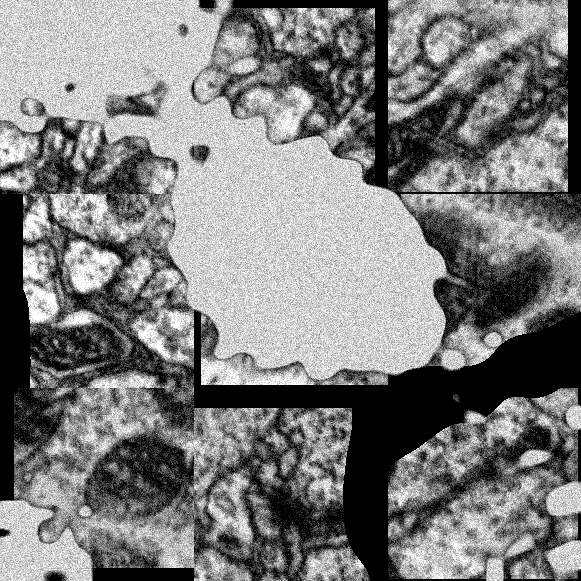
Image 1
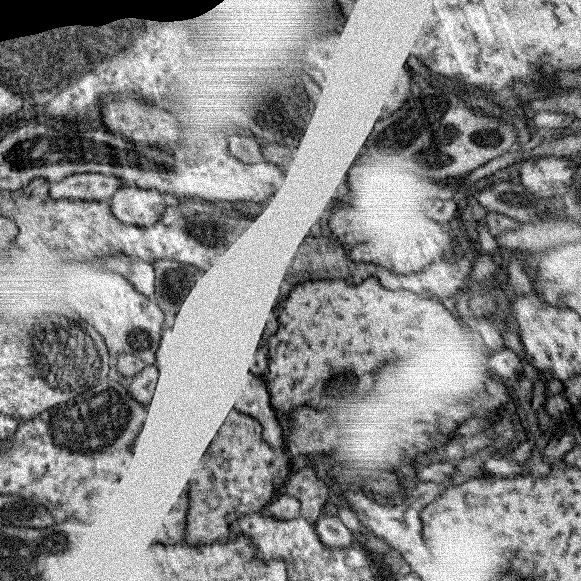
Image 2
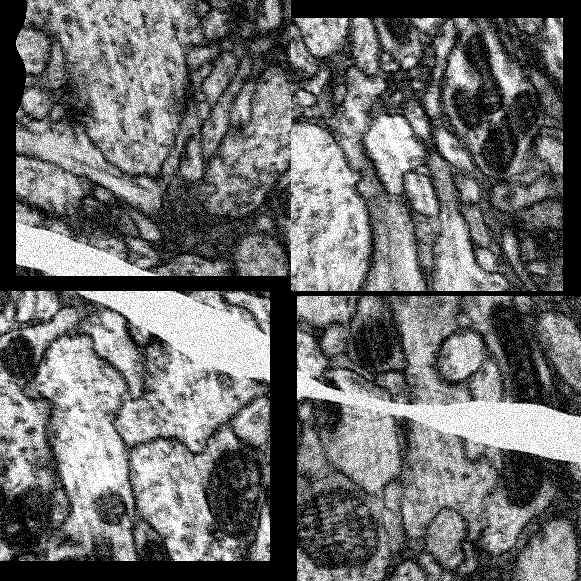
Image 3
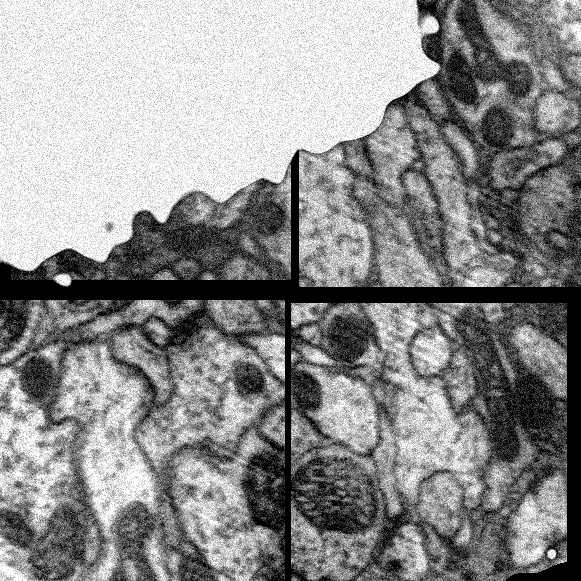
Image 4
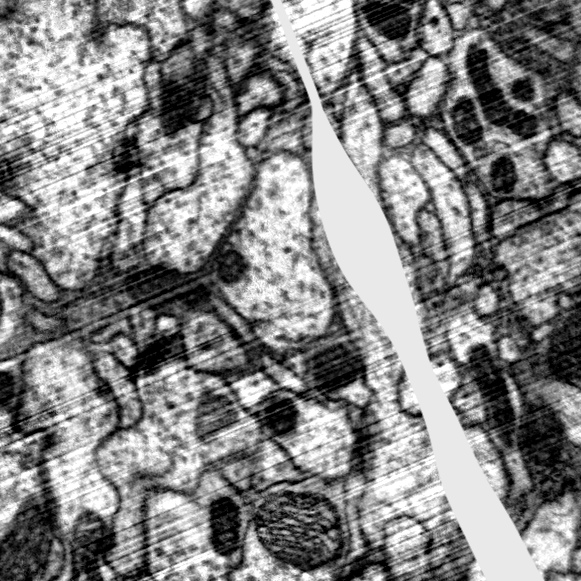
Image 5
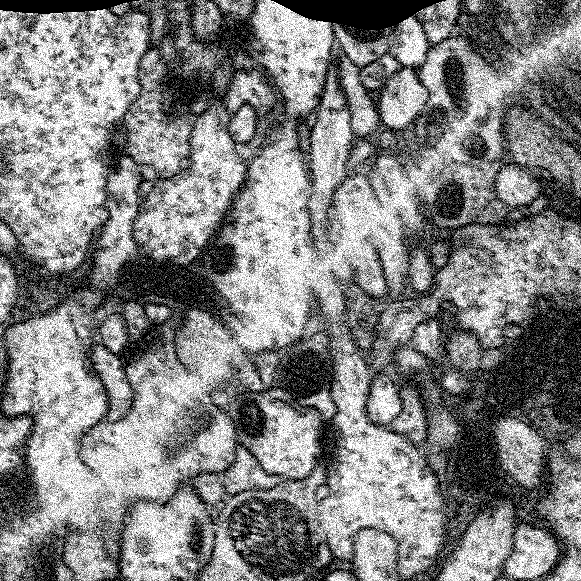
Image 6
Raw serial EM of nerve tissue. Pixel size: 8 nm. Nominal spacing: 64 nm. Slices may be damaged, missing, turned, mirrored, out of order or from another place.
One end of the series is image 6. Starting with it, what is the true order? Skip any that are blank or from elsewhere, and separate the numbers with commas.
6, 5, 4, 3, 2, 1

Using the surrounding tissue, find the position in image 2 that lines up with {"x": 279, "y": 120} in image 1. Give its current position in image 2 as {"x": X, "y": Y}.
{"x": 420, "y": 235}

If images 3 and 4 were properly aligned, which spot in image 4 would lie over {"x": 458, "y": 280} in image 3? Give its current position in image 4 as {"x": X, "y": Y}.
{"x": 468, "y": 259}

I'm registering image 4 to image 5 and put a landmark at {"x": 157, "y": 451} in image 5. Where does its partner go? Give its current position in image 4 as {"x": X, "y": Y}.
{"x": 196, "y": 428}

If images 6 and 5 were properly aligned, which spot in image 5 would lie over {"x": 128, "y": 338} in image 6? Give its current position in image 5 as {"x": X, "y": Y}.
{"x": 137, "y": 350}

